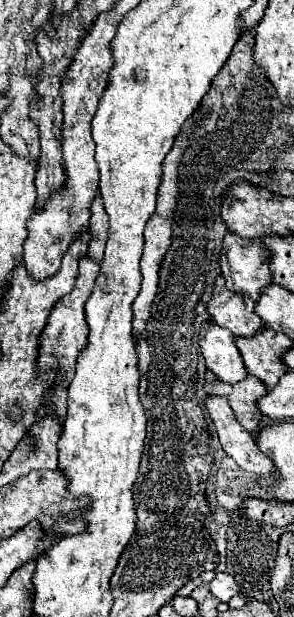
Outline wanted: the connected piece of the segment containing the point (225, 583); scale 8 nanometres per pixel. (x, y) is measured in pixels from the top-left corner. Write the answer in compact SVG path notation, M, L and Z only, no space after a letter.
M217 573L217 577L209 583L211 593L219 599L219 601L229 601L231 597L241 593L241 585L235 581L235 577L231 577L229 573Z

